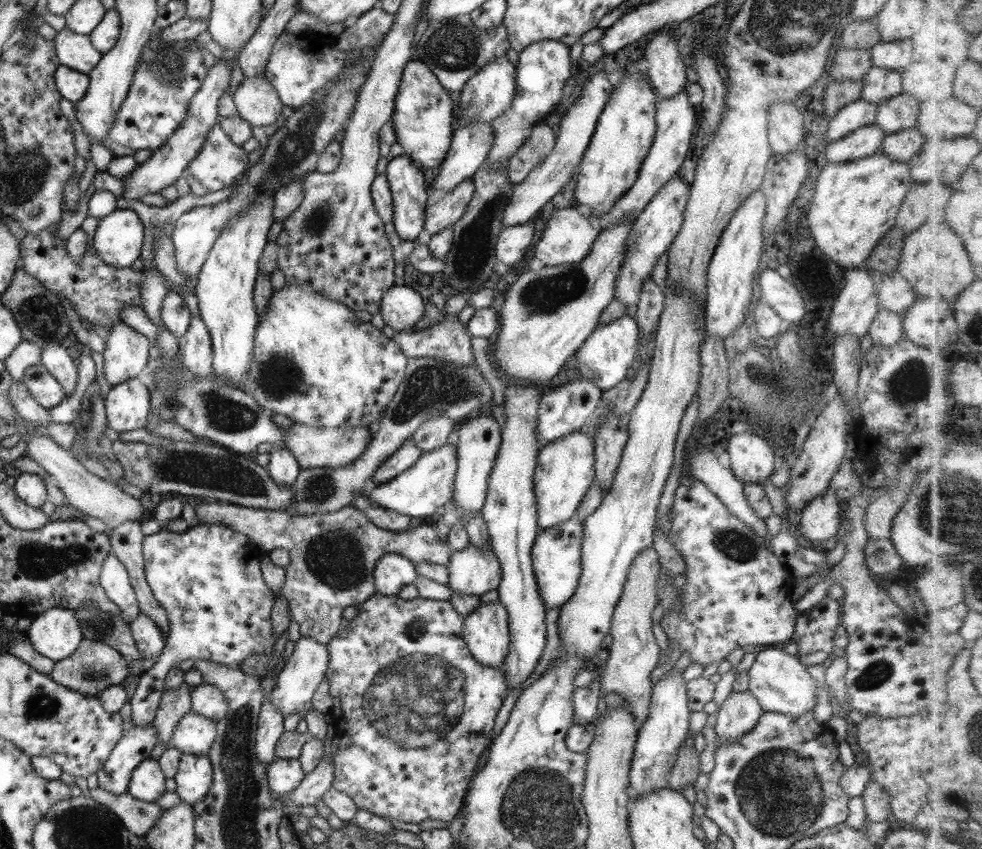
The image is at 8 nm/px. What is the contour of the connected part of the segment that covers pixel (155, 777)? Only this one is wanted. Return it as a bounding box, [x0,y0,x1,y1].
[127,757,165,803]

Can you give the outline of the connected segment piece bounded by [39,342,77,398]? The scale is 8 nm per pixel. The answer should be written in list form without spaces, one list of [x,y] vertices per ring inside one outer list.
[[[49,342],[43,344],[39,363],[59,382],[63,388],[64,398],[73,393],[73,386],[77,384],[77,367],[67,354],[66,343]]]

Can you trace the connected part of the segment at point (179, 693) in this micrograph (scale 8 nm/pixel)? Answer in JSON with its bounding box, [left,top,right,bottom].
[152,683,192,746]

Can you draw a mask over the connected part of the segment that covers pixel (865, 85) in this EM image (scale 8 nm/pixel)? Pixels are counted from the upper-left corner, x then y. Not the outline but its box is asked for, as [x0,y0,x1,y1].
[860,67,901,105]

